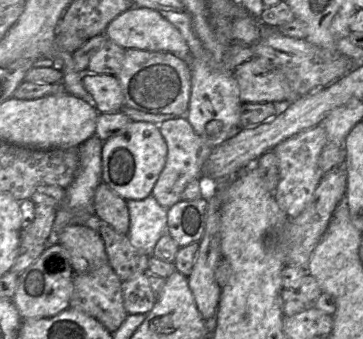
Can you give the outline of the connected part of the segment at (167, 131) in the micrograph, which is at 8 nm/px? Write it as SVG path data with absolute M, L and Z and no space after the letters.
M183 116L164 121L159 125L159 130L167 143L168 154L165 167L152 190L152 195L161 206L169 209L182 200L182 193L190 182L202 177L203 166L212 152L213 145L199 136Z

